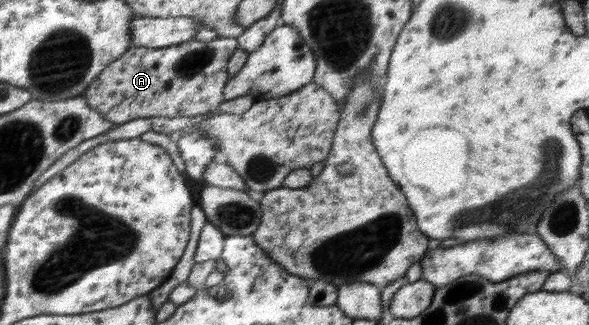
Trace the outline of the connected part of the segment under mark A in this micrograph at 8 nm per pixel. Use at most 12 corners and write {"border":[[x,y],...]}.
{"border":[[236,38],[133,47],[83,94],[107,120],[224,102]]}

